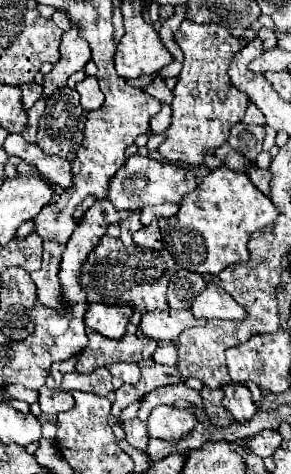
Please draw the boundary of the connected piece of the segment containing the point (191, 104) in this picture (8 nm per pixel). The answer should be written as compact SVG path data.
M190 20L180 24L174 38L184 52L184 66L180 80L172 90L172 122L158 152L162 160L174 166L204 166L206 152L220 148L226 142L230 128L242 120L248 106L246 94L242 94L228 78L230 58L238 48L246 46L246 40L234 38L224 26L212 22L196 24Z

